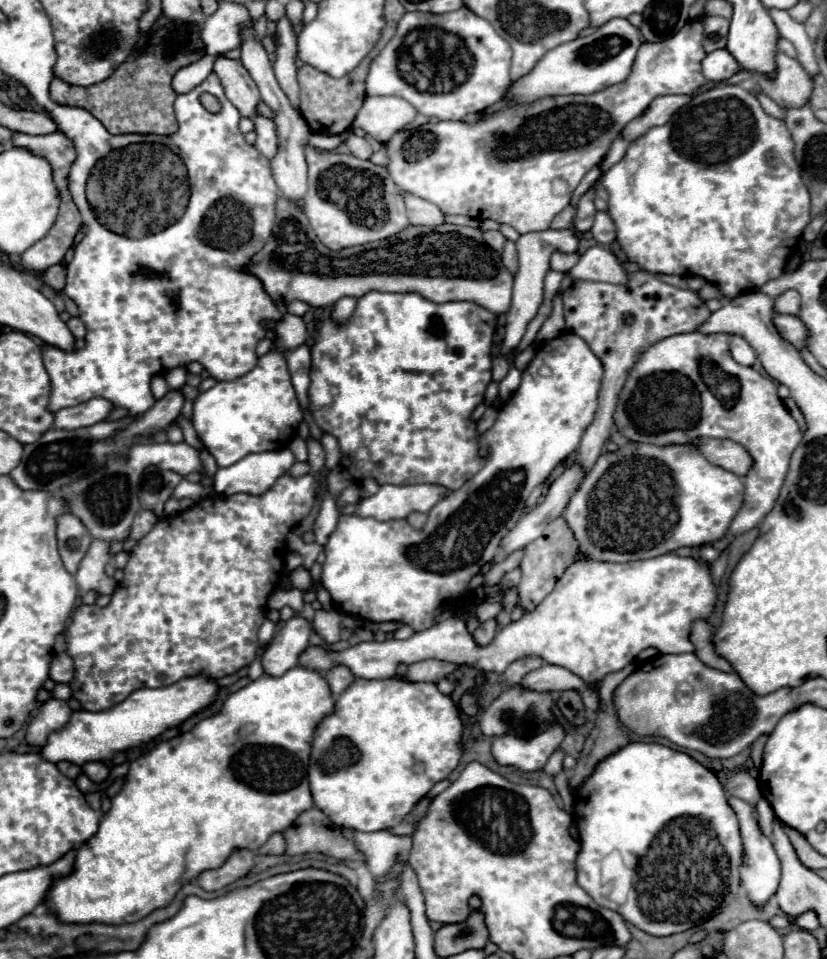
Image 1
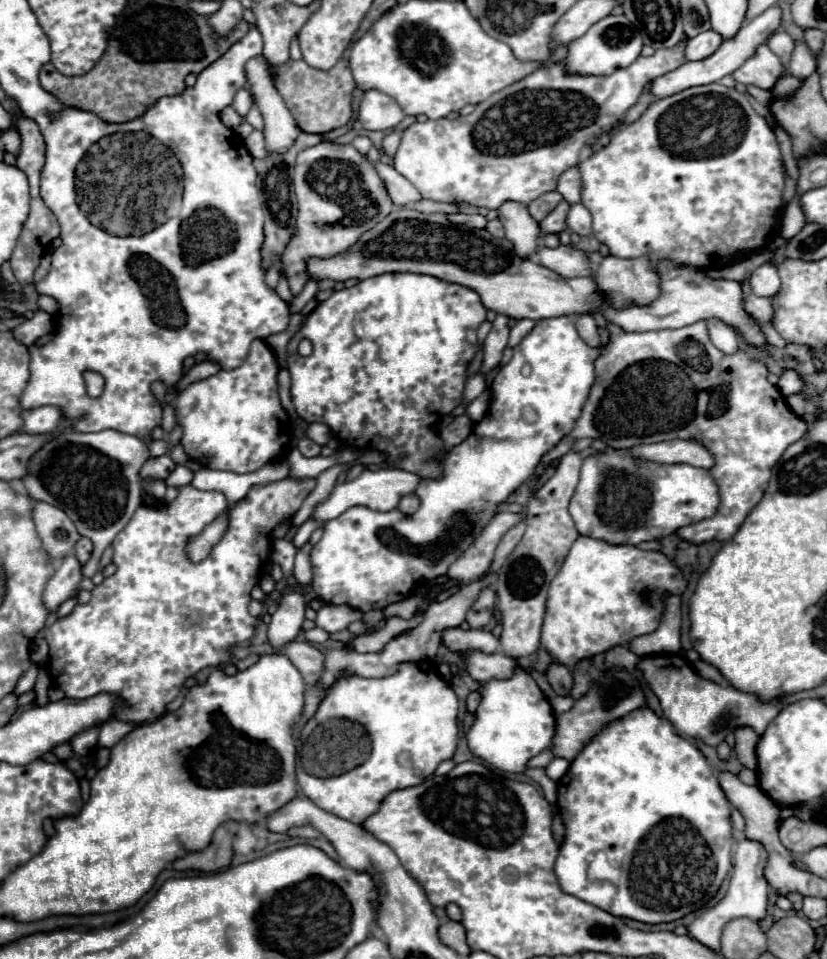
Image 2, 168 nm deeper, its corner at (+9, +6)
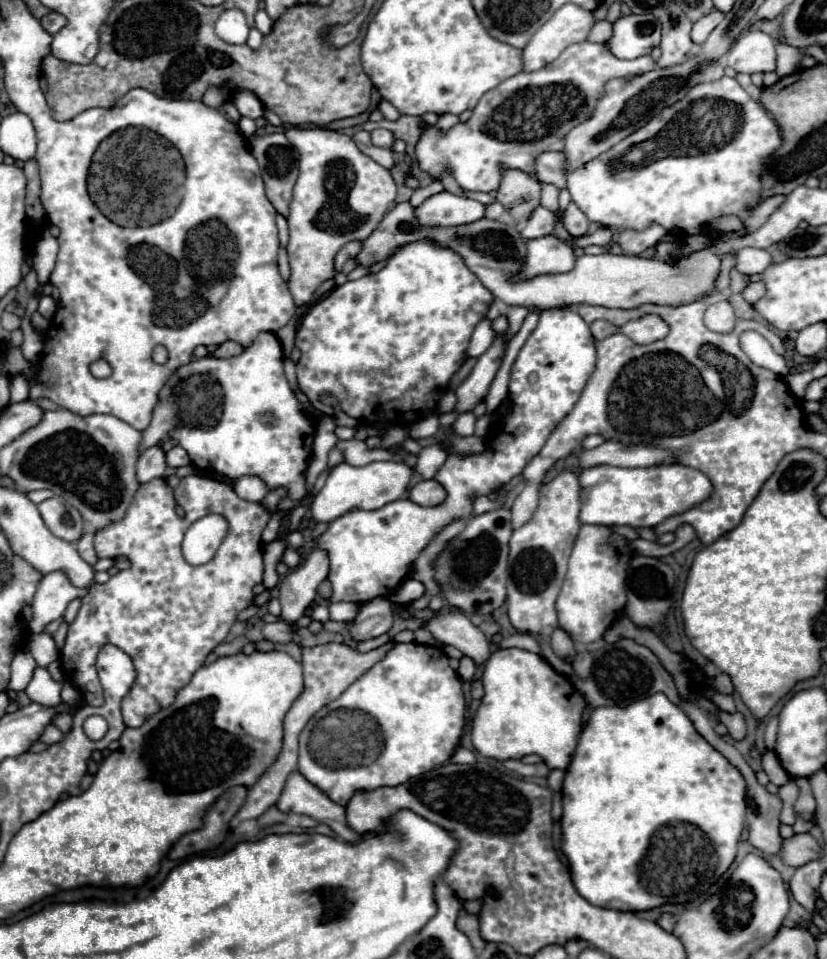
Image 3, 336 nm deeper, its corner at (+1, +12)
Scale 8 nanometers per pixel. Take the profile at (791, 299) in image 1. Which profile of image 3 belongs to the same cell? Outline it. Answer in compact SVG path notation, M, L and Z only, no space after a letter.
M741 248L735 260L735 268L747 276L751 274L761 274L769 264L773 264L771 254L767 250L759 250L759 248Z

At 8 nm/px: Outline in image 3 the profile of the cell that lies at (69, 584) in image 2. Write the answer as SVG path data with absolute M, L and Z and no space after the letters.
M51 572L51 574L43 576L37 586L37 592L33 596L33 602L31 602L33 616L27 622L29 632L31 634L43 632L43 628L49 622L53 622L65 614L67 604L75 598L81 598L81 590L75 588L67 580L67 576L63 576L63 572Z

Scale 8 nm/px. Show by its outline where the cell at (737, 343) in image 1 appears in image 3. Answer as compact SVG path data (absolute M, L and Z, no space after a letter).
M723 300L723 302L715 302L705 310L705 324L707 328L711 328L713 332L729 332L735 326L735 312L733 306Z

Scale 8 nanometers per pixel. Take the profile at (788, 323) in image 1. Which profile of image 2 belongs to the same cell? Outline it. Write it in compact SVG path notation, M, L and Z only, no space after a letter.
M749 296L745 300L745 310L761 324L771 324L771 314L773 314L773 306L769 298L755 298Z

